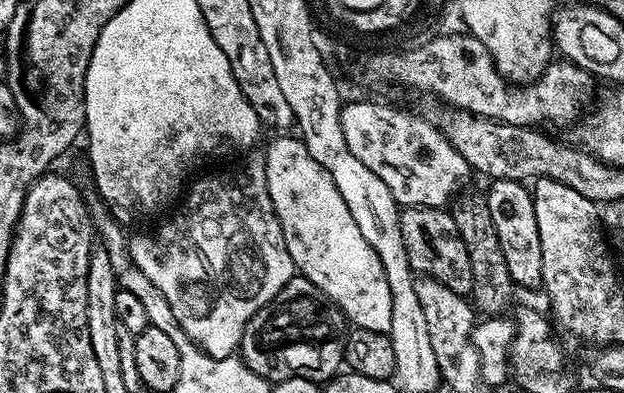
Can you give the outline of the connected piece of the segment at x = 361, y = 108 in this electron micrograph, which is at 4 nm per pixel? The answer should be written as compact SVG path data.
M370 100L349 101L342 105L340 126L344 126L344 140L352 154L392 190L392 198L400 206L446 208L472 176L468 162L453 148L441 127L433 128L428 121L402 108L373 104Z

